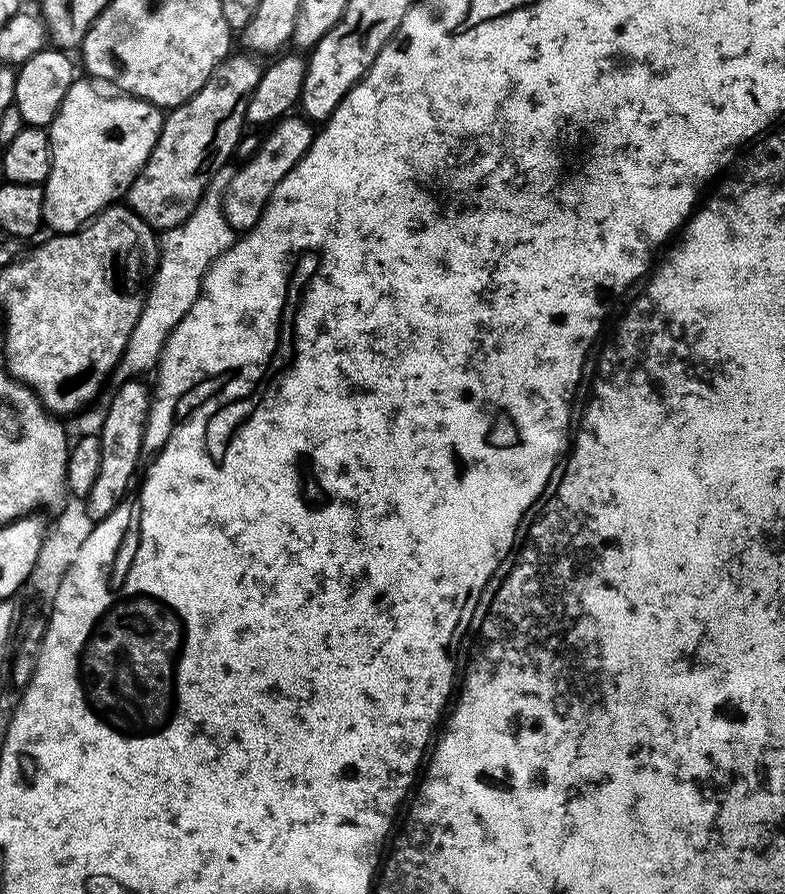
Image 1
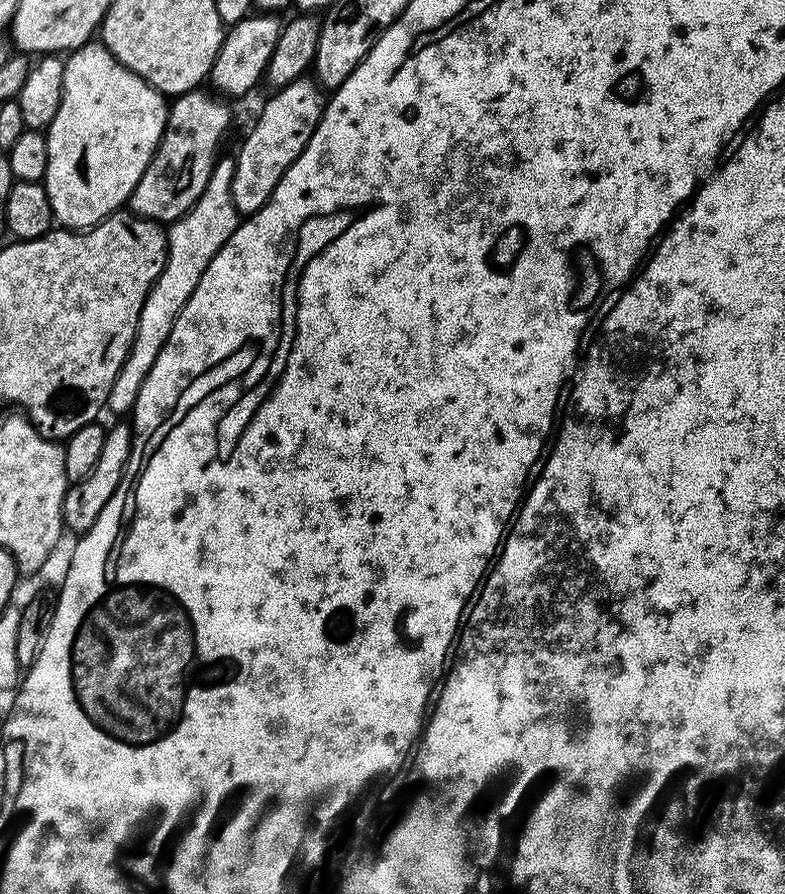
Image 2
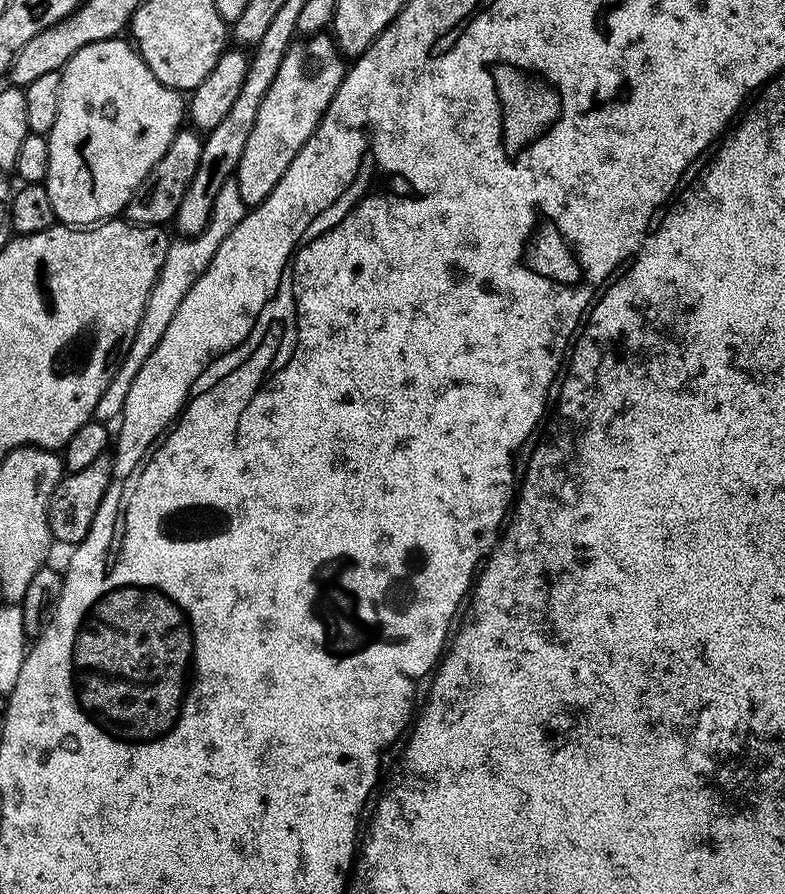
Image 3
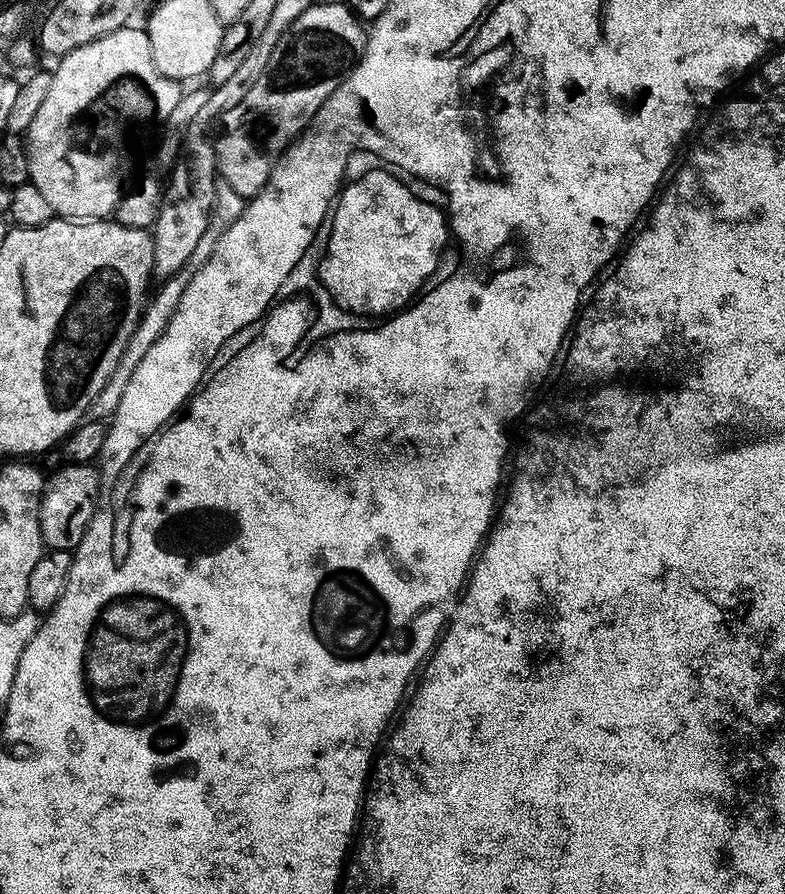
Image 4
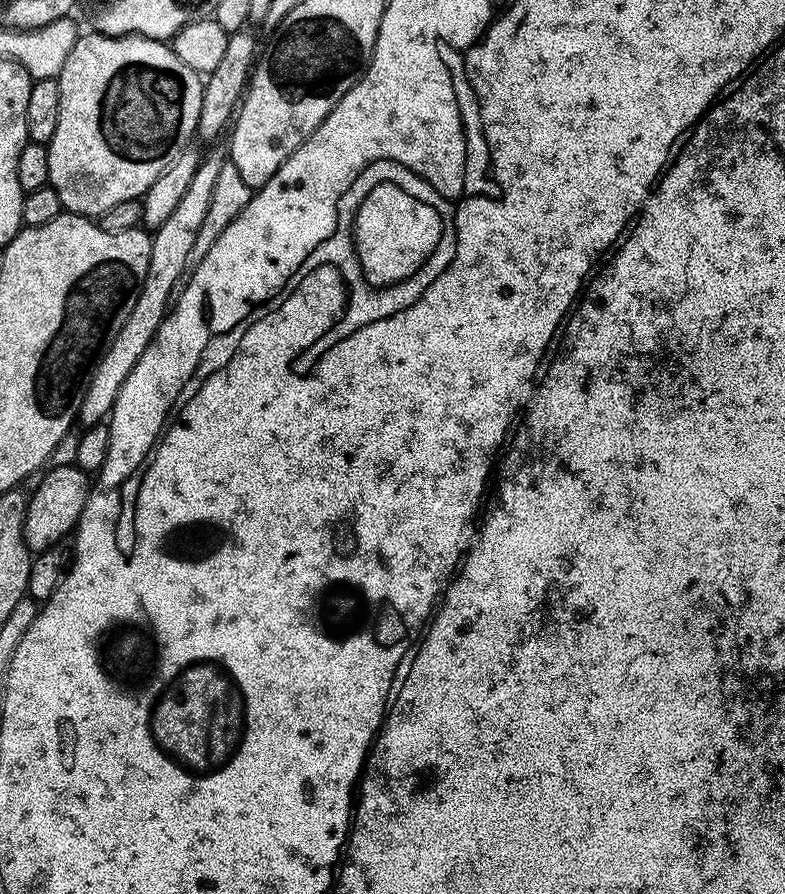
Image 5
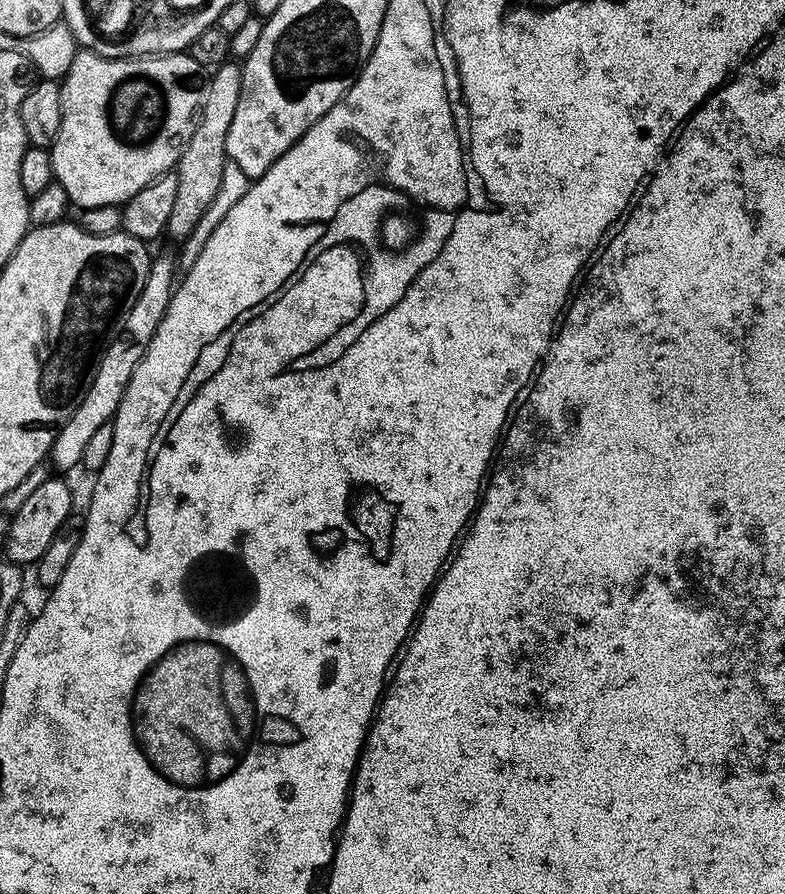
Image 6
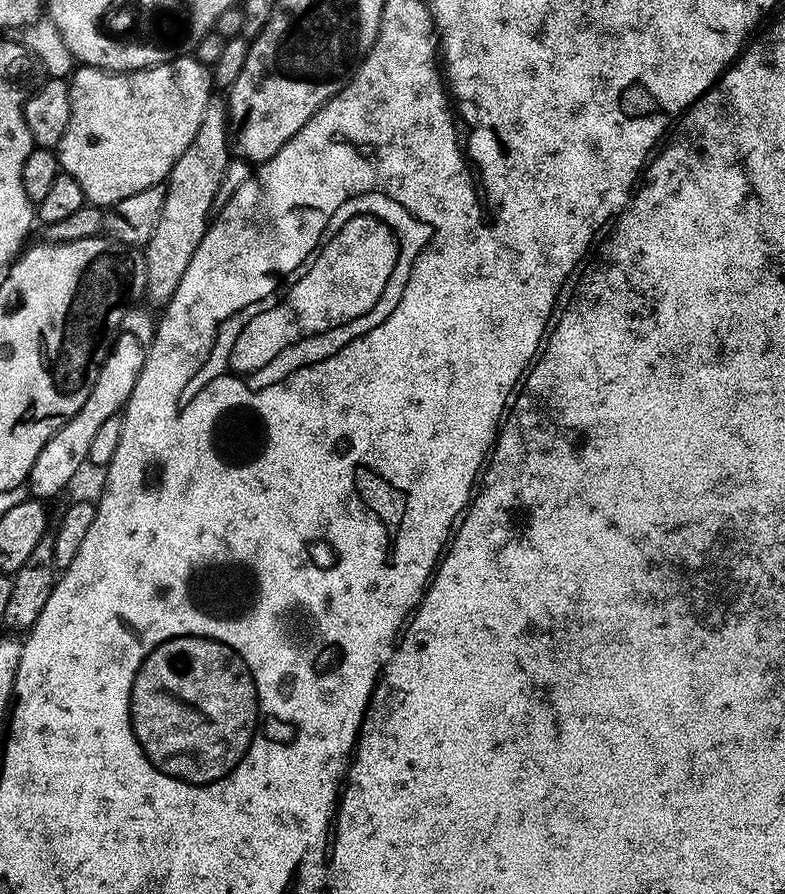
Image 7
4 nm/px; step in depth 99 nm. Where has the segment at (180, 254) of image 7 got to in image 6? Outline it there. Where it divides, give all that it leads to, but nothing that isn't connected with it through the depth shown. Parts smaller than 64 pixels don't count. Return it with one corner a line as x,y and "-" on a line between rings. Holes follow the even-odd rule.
225,62
207,77
204,100
200,104
192,136
188,139
184,153
180,155
180,161
177,162
174,169
178,180
178,192
175,197
174,210
171,211
167,235
173,236
176,242
183,242
192,233
194,226
198,226
198,218
206,214
206,206
214,202
214,194
218,194
218,186
222,186
222,170
230,163
226,154
226,134
230,134
230,122
234,122
234,110
238,110
238,94
242,90
243,73
244,69
239,63

